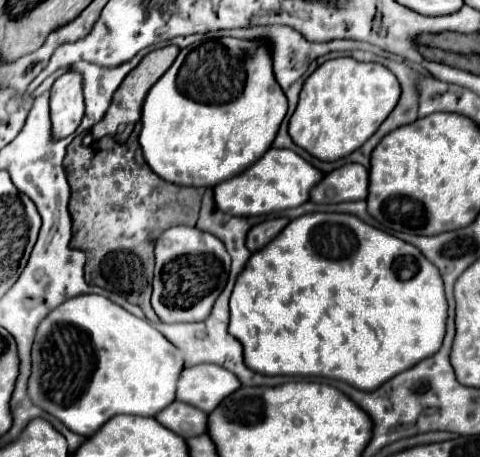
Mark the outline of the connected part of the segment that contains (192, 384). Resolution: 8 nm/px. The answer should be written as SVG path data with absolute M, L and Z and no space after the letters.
M195 365L183 369L177 383L177 399L211 413L237 389L241 389L241 381L225 367Z

